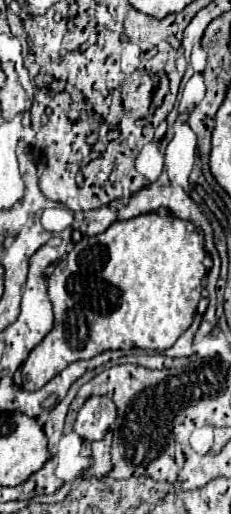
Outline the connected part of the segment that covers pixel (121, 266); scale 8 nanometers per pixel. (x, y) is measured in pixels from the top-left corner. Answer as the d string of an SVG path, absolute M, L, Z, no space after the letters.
M143 214L127 222L111 224L103 234L83 238L73 250L59 260L47 278L49 300L53 304L53 328L31 350L21 366L23 388L33 392L43 388L57 372L71 362L89 360L105 350L167 350L191 326L201 300L201 280L205 276L203 236L193 224L173 216Z

